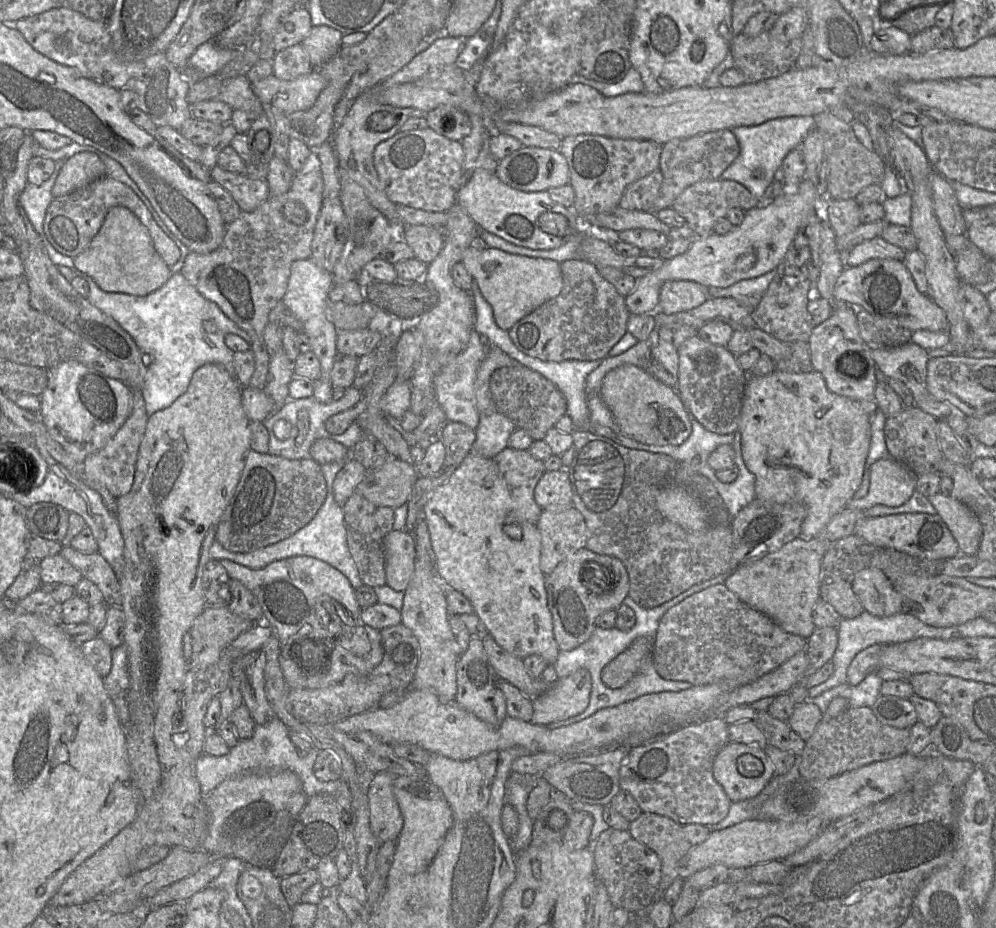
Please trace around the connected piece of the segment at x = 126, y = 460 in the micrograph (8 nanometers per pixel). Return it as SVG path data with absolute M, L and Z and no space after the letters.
M132 390L132 399L133 408L125 423L102 449L88 455L82 463L82 471L86 477L105 486L117 499L127 494L132 488L139 446L149 417L139 390Z

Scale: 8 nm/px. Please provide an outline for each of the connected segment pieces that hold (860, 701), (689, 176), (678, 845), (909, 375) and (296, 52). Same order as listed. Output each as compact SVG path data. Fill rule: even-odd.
M874 671L857 685L847 683L838 685L823 692L811 701L819 707L822 713L826 711L835 697L846 698L849 702L849 707L871 707L880 695L883 681Z
M722 129L691 138L674 139L663 145L660 170L663 174L654 213L671 208L675 200L689 186L704 180L718 180L740 154L740 146L731 129Z
M642 813L630 823L631 836L652 849L661 859L662 878L653 902L663 899L663 895L672 882L682 876L681 862L686 854L695 846L703 843L711 834L707 826L701 824L679 824L674 820L655 813Z
M908 342L891 348L874 349L872 356L878 371L885 380L899 380L907 386L912 392L916 407L934 416L937 420L945 419L952 412L954 408L950 404L937 400L927 389L927 363L930 359L927 350L915 343Z
M302 43L277 52L273 60L273 74L282 80L293 80L315 69Z

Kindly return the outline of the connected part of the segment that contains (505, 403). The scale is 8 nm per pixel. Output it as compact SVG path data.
M514 361L513 365L496 370L490 378L490 392L497 410L510 419L517 428L526 430L534 441L544 440L549 429L555 427L566 414L567 402L560 390L540 373Z

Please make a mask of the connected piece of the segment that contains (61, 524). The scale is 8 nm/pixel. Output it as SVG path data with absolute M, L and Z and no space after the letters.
M39 502L27 508L27 524L31 534L63 542L69 524L69 512L52 502Z

